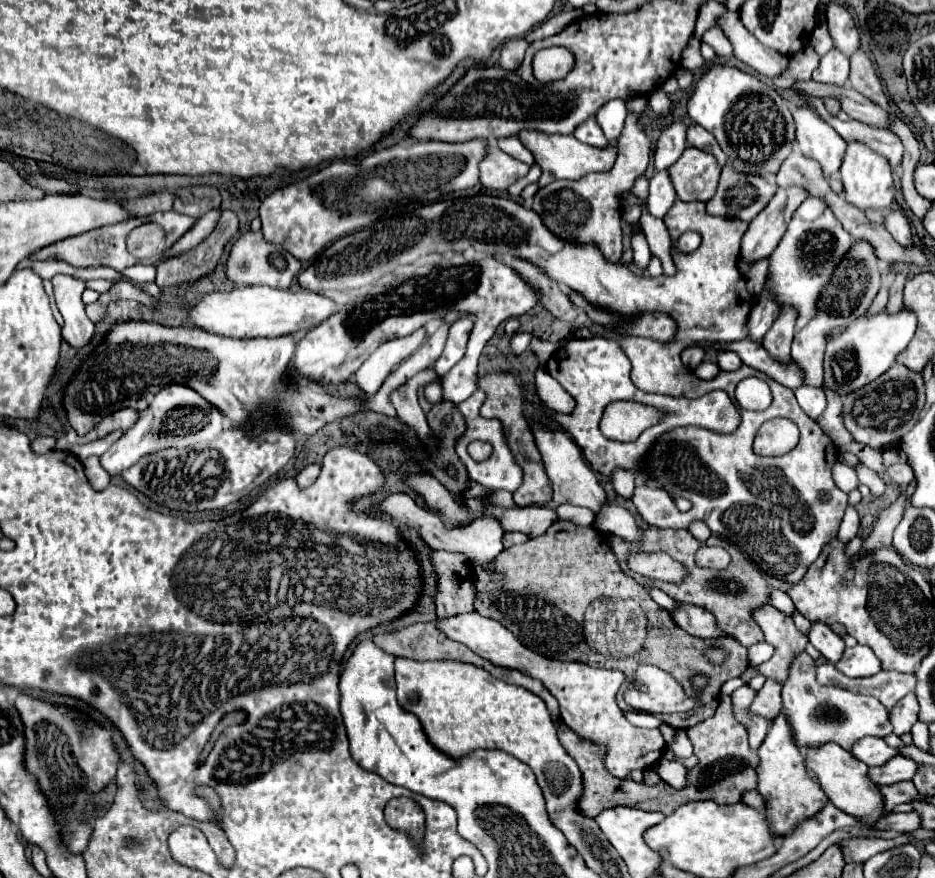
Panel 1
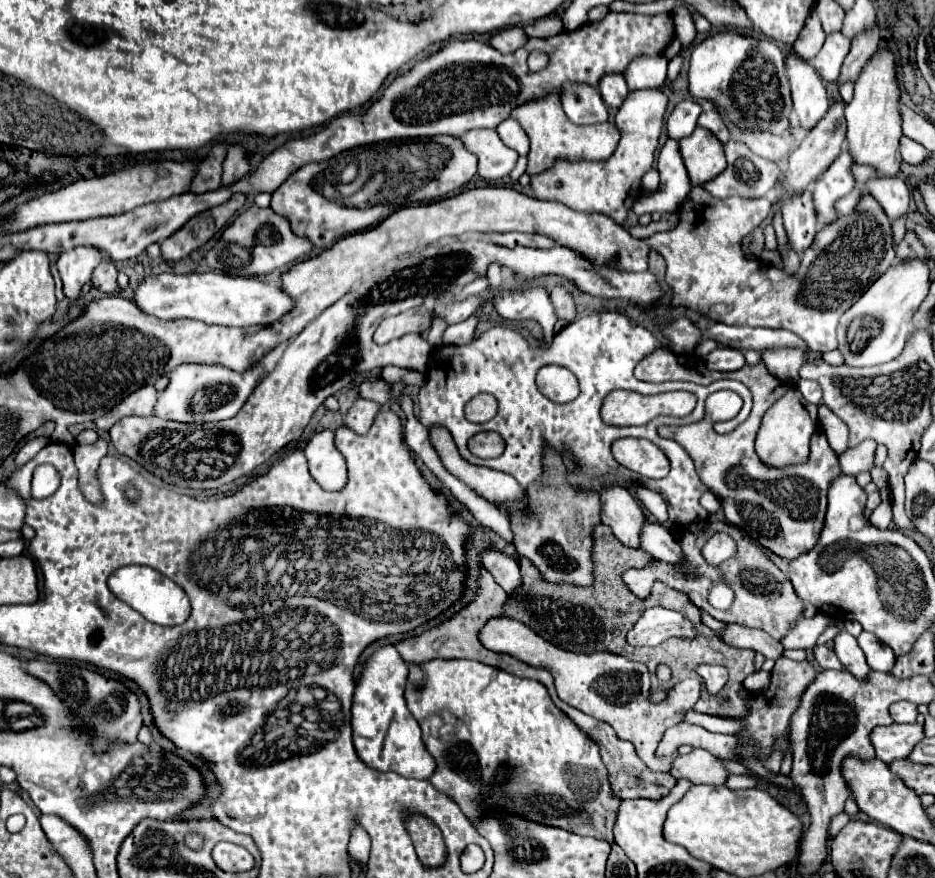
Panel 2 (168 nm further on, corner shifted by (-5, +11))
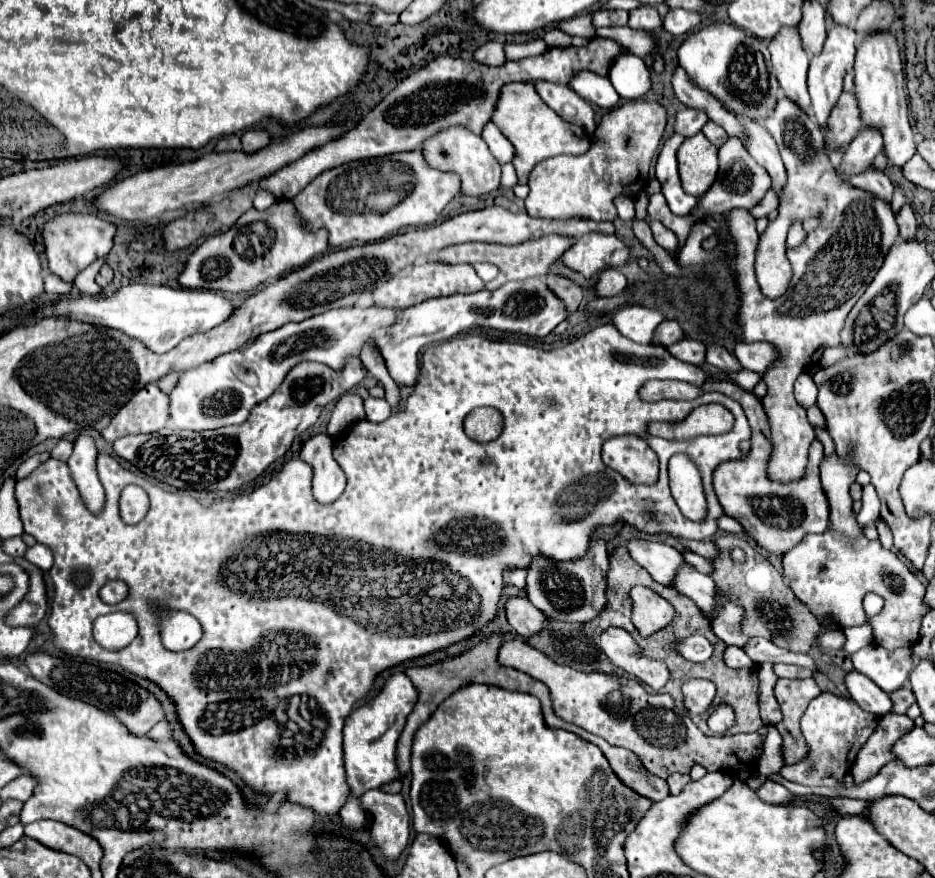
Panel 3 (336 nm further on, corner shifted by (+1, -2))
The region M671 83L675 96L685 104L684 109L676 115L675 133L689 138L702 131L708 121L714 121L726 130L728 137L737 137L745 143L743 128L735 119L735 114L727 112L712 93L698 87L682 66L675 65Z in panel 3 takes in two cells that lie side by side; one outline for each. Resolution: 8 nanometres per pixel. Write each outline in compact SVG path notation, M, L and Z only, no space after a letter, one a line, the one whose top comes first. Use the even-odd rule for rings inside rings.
M675 65L671 83L675 96L680 100L680 103L684 103L685 107L705 109L706 113L709 113L709 121L714 121L715 124L721 125L728 133L728 137L737 137L742 143L745 143L743 128L740 127L738 120L735 119L735 114L727 112L723 108L721 101L712 96L712 93L698 87L682 66Z
M684 107L676 115L675 133L682 134L685 138L694 136L702 131L702 128L709 121L709 113L705 109Z

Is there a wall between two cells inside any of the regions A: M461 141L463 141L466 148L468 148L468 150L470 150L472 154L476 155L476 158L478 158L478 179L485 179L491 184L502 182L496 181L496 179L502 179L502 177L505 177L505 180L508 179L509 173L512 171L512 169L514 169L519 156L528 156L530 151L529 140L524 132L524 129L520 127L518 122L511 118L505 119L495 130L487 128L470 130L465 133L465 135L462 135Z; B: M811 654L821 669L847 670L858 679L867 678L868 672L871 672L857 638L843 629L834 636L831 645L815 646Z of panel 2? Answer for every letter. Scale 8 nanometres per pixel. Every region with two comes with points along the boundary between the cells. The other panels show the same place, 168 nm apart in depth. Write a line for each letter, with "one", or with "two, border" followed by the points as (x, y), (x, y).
A: two, border (496, 130), (497, 135), (519, 155)
B: two, border (831, 644), (836, 658), (845, 669)

